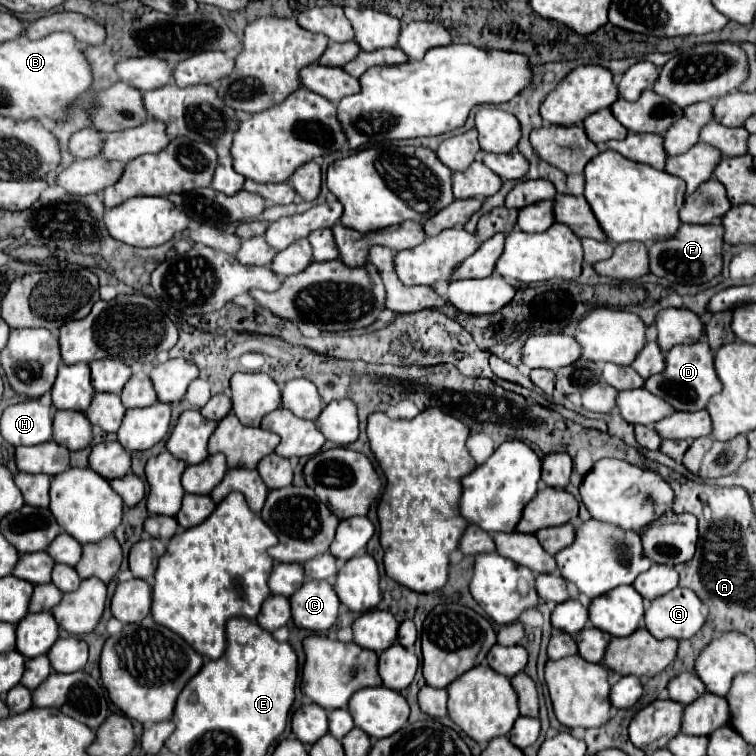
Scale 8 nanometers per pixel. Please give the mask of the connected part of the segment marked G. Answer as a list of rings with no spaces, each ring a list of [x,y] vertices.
[[[681,586],[651,600],[649,608],[645,610],[645,628],[659,640],[691,638],[703,624],[703,602],[693,590]]]

